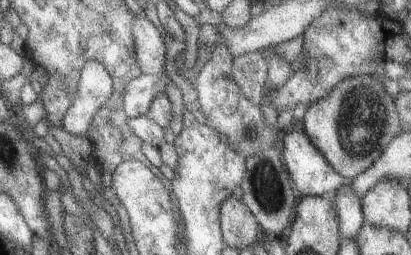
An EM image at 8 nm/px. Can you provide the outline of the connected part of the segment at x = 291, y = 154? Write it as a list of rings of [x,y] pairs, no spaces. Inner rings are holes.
[[[290,128],[284,136],[284,166],[293,182],[293,188],[298,197],[308,195],[328,196],[334,194],[344,183],[348,182],[340,173],[333,170],[332,165],[324,158],[324,155],[317,150],[310,140],[310,137],[303,130]]]

